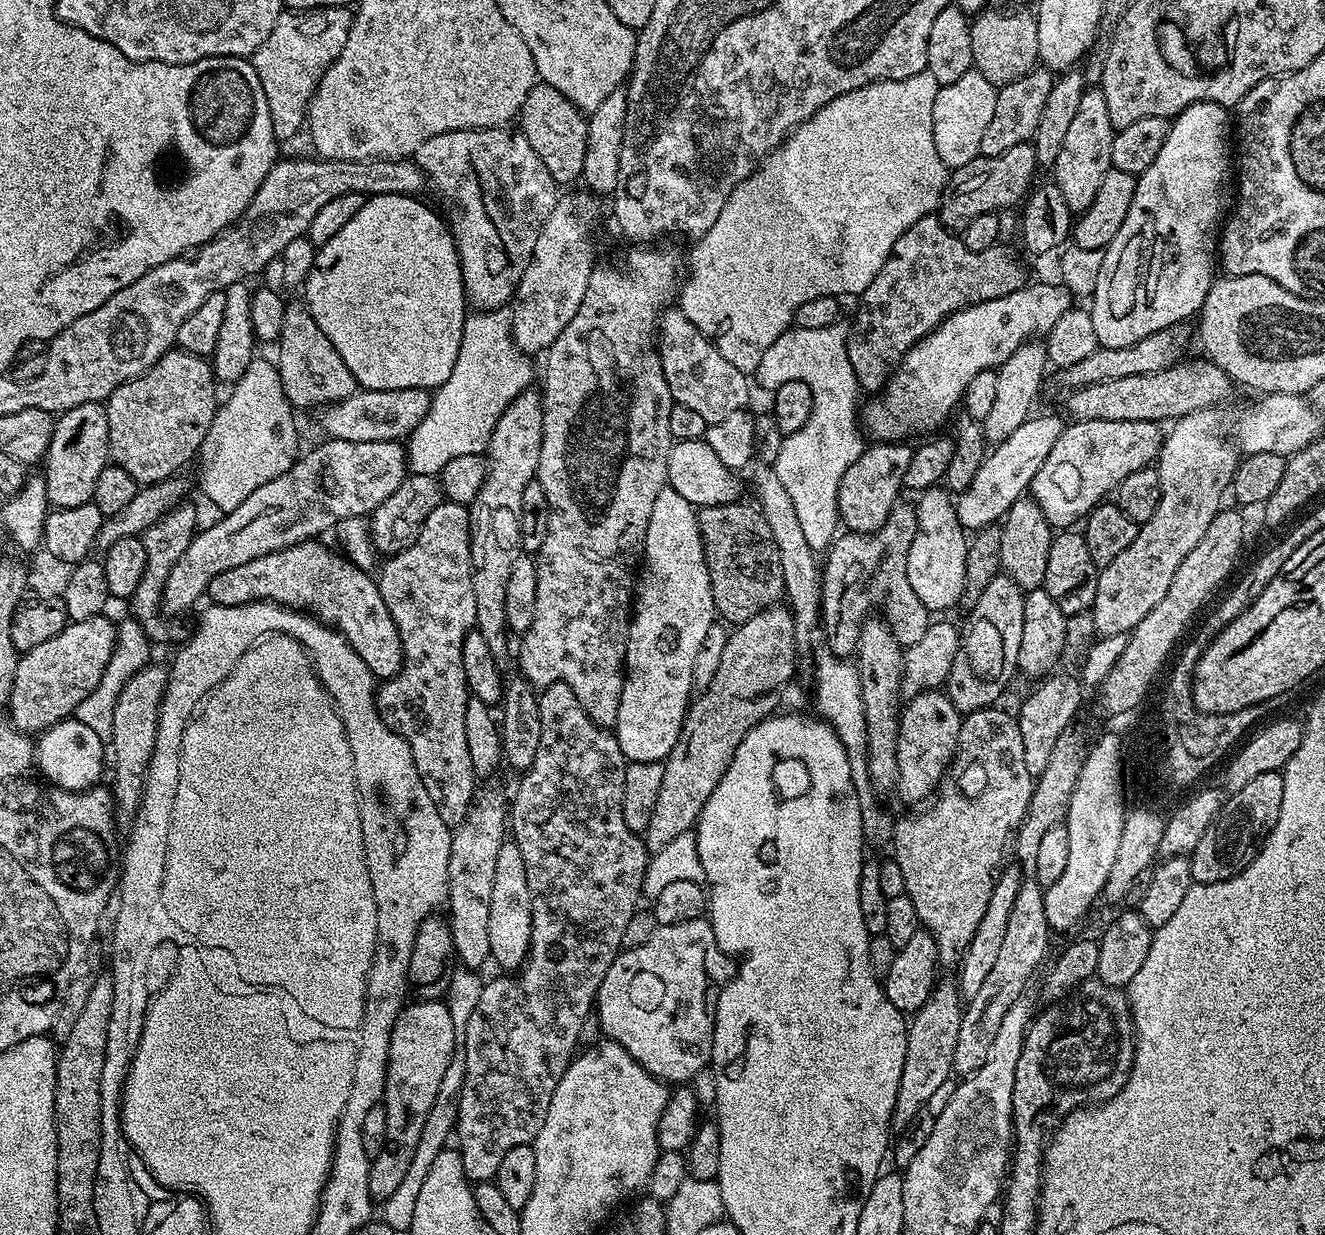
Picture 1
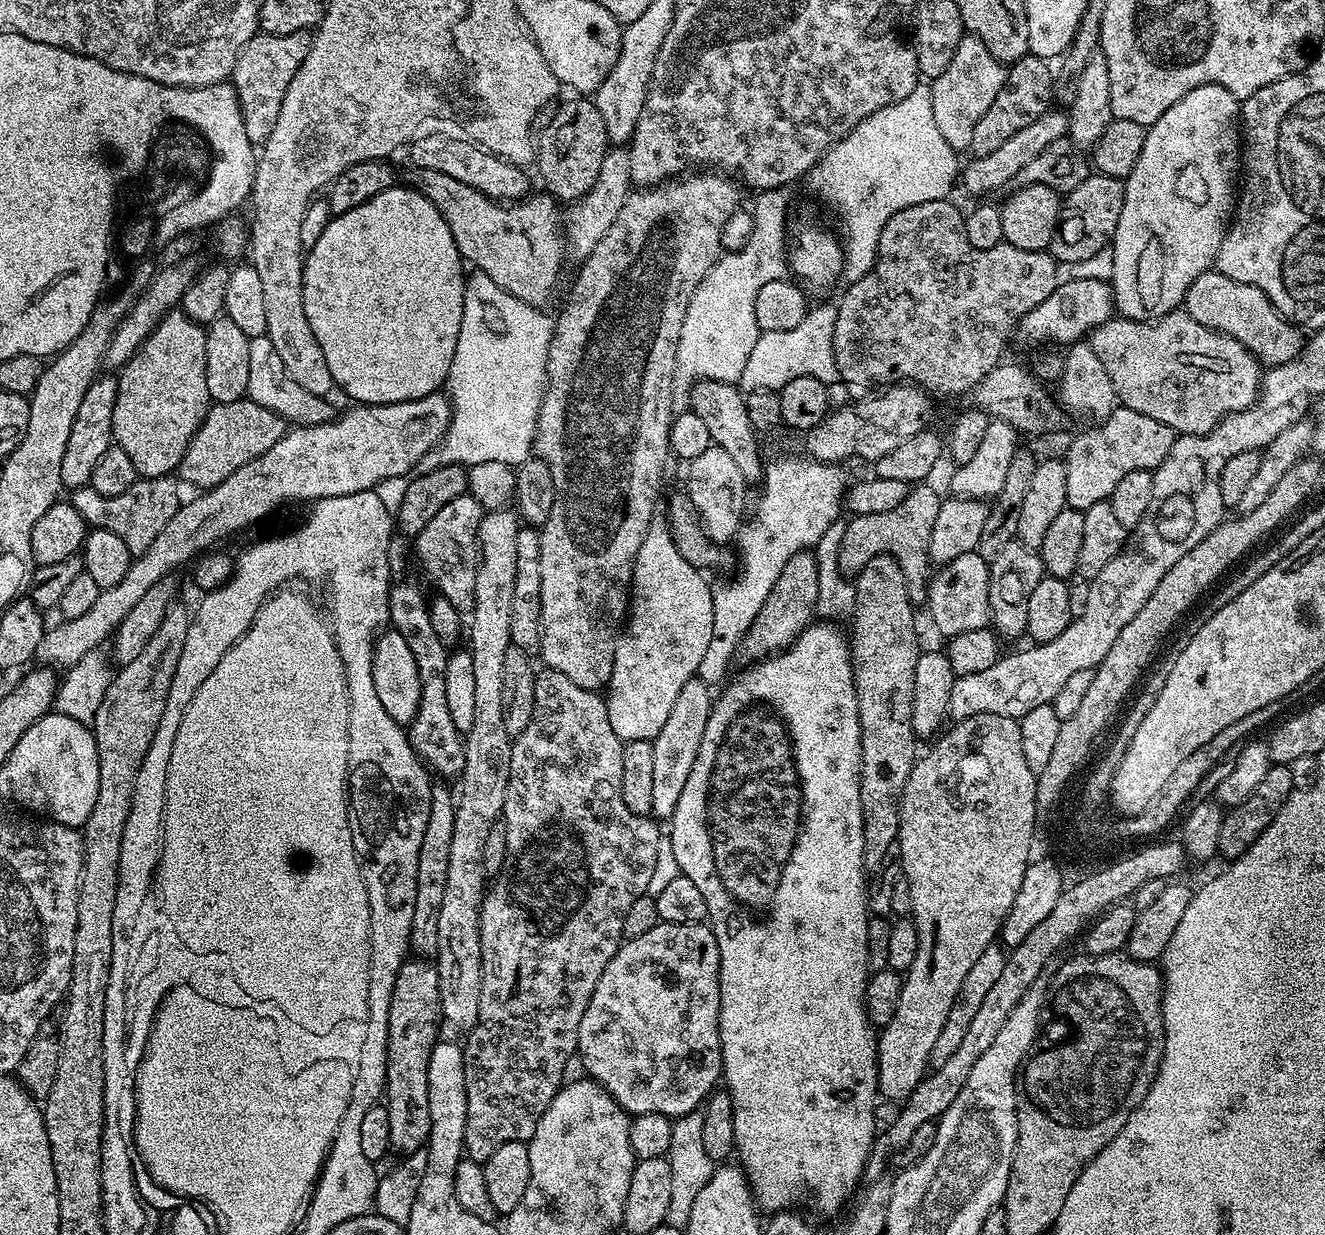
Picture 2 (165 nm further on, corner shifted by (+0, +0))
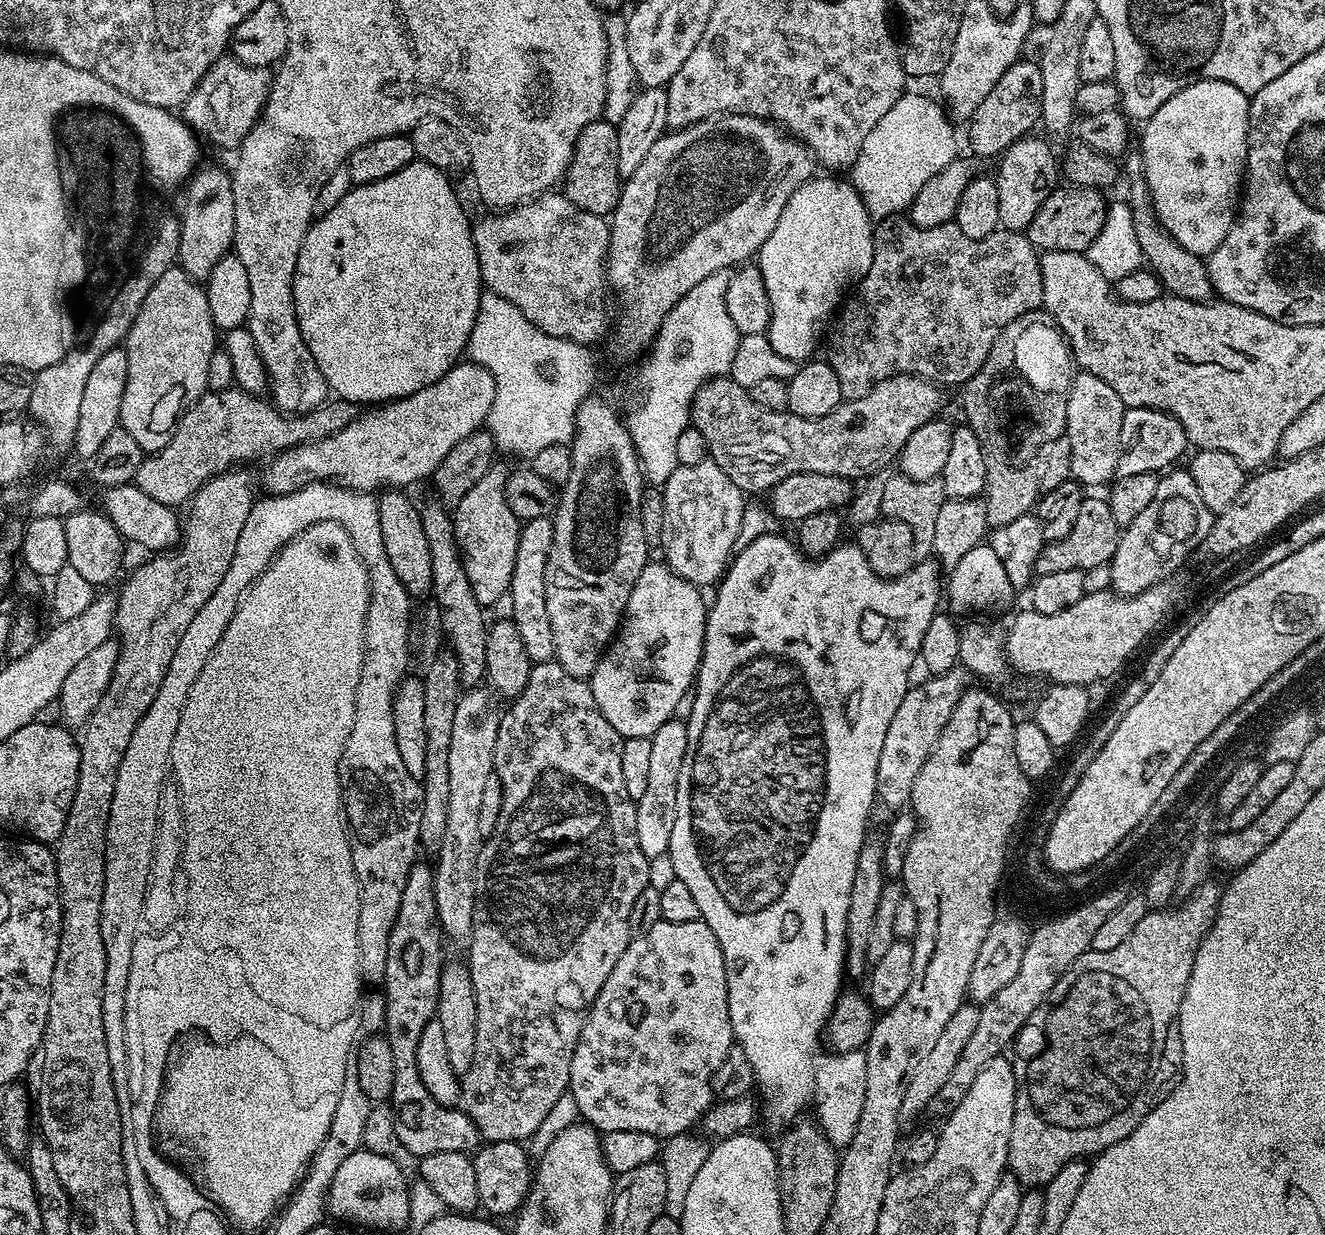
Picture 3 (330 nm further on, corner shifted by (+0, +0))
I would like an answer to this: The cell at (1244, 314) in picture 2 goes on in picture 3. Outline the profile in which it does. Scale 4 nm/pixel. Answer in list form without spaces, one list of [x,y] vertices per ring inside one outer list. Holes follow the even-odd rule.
[[[1132,150],[1123,157],[1122,168],[1128,171],[1128,195],[1126,201],[1132,208],[1135,237],[1138,238],[1138,246],[1141,247],[1143,263],[1161,282],[1163,291],[1169,296],[1186,298],[1187,300],[1211,300],[1214,293],[1208,265],[1201,257],[1196,256],[1185,248],[1169,234],[1167,228],[1160,225],[1155,212],[1152,211],[1152,191],[1148,189],[1148,183],[1144,177],[1144,160],[1139,151]]]

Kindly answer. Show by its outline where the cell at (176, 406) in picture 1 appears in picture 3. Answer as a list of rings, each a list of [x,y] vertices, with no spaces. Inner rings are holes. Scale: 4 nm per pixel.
[[[178,266],[168,268],[166,274],[162,274],[162,278],[158,278],[158,282],[154,282],[154,286],[150,286],[150,294],[146,294],[146,298],[142,298],[142,310],[138,310],[138,318],[134,318],[134,322],[130,326],[126,347],[130,367],[126,369],[126,394],[122,394],[119,427],[124,428],[126,434],[130,434],[130,438],[134,438],[134,442],[138,442],[140,449],[146,454],[151,454],[162,450],[162,446],[166,446],[166,442],[170,442],[174,422],[179,420],[180,413],[189,404],[193,404],[199,396],[209,391],[207,372],[210,370],[211,356],[218,350],[218,329],[216,329],[214,322],[210,318],[210,302],[206,302],[203,287],[197,281],[192,280],[190,274],[186,274],[186,270],[182,270]]]

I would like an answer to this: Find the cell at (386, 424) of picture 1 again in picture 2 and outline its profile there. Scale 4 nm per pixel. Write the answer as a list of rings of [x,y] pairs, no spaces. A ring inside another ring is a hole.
[[[267,334],[251,337],[249,346],[250,371],[246,385],[247,399],[258,402],[258,406],[266,406],[266,410],[274,410],[274,414],[278,414],[292,426],[325,424],[336,419],[338,409],[331,404],[331,399],[310,394],[310,390],[298,386],[298,382],[290,378],[286,366],[282,366],[282,358],[278,358],[278,350],[274,342],[270,342]]]

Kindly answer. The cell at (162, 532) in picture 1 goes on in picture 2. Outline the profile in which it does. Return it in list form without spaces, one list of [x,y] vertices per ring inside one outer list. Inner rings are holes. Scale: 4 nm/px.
[[[150,476],[137,478],[130,490],[113,496],[98,494],[98,490],[90,486],[75,489],[71,493],[70,503],[78,514],[82,514],[89,529],[101,528],[110,530],[110,534],[118,534],[118,538],[126,542],[126,550],[130,550],[135,558],[144,554],[150,542],[154,542],[154,538],[158,538],[158,533],[166,527],[166,522],[170,522],[170,518],[174,518],[180,509],[182,495],[179,487],[181,485],[172,476]]]

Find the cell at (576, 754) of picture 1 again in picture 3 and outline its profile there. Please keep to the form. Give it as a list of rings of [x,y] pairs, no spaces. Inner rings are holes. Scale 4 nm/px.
[[[555,659],[533,663],[526,688],[507,706],[509,708],[505,707],[500,717],[498,742],[494,742],[494,774],[502,782],[504,791],[502,814],[498,814],[498,822],[492,835],[479,847],[472,938],[466,944],[466,963],[476,991],[478,1010],[478,1026],[474,1034],[474,1062],[470,1070],[466,1070],[466,1074],[460,1077],[459,1107],[468,1115],[468,1123],[473,1124],[481,1137],[488,1142],[527,1141],[538,1130],[538,1126],[542,1125],[543,1118],[553,1109],[554,1102],[568,1091],[570,1062],[578,1046],[584,1018],[588,1015],[594,998],[598,998],[598,990],[602,990],[606,978],[610,978],[610,970],[614,970],[618,958],[622,958],[628,941],[632,939],[629,929],[630,910],[633,909],[638,894],[648,886],[649,859],[646,854],[642,854],[642,848],[638,846],[636,801],[630,798],[630,794],[626,794],[626,782],[622,778],[624,740],[618,734],[618,730],[614,730],[614,726],[606,722],[606,714],[598,710],[591,683],[574,678],[574,674],[566,674],[566,670],[562,670],[562,666],[557,664]]]

